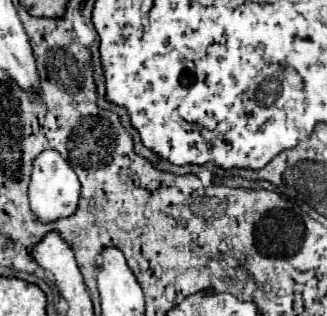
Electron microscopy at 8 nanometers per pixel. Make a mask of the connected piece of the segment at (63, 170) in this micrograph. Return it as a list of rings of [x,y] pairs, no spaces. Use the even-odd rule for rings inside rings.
[[[46,150],[36,158],[30,182],[30,208],[38,216],[40,222],[56,222],[60,218],[68,218],[78,210],[80,200],[80,180],[76,172],[64,162],[64,158],[56,150]]]

